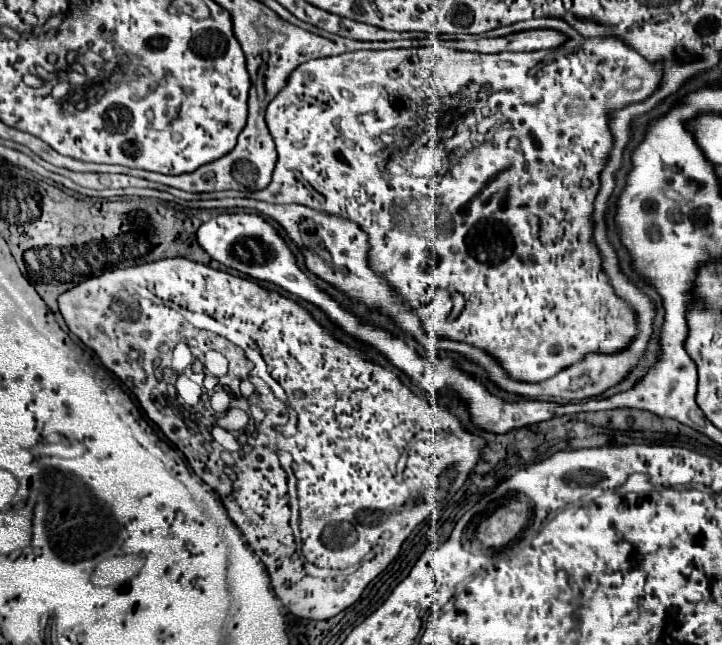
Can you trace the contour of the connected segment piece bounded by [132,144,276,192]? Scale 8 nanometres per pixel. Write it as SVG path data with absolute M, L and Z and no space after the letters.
M236 144L232 152L226 156L198 168L196 172L180 174L180 176L164 176L164 174L154 174L154 172L144 172L144 170L134 170L132 176L140 176L146 180L154 180L172 188L180 188L186 192L214 192L214 190L262 190L270 184L272 172L276 164L276 148L274 144Z

